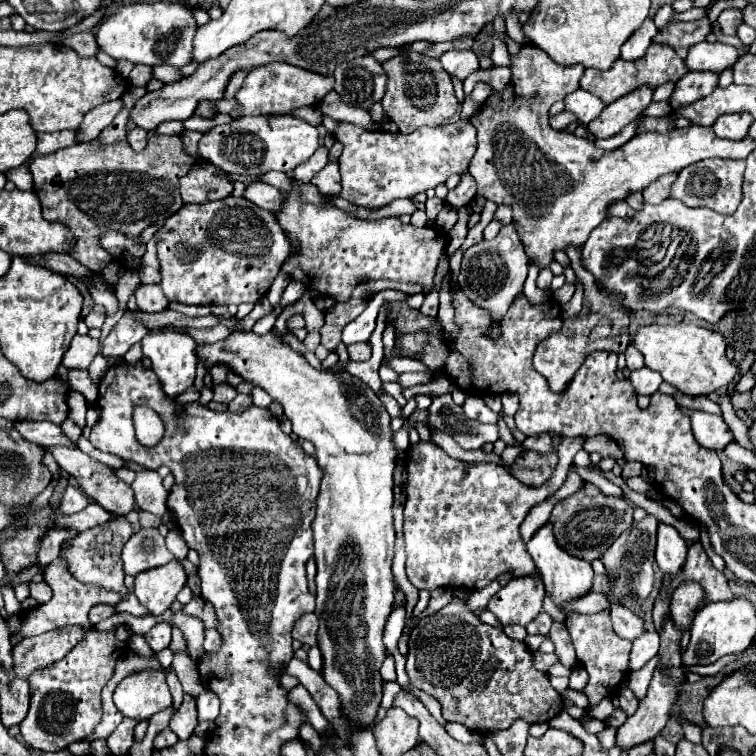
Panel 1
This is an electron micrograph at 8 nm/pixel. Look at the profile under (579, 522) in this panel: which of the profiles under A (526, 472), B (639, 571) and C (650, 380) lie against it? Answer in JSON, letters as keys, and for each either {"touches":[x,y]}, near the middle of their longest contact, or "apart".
{"A":"apart","B":{"touches":[615,539]},"C":"apart"}

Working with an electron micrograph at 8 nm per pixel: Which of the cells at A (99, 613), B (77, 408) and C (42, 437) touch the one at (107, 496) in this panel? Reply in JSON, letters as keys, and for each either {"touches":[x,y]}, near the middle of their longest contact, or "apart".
{"A":"apart","B":"apart","C":{"touches":[60,446]}}

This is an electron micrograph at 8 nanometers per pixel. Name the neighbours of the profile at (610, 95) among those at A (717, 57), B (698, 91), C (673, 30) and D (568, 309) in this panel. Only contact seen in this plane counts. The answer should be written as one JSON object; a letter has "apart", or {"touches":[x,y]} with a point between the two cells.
{"A":{"touches":[686,64]},"B":{"touches":[682,77]},"C":{"touches":[671,47]},"D":"apart"}

